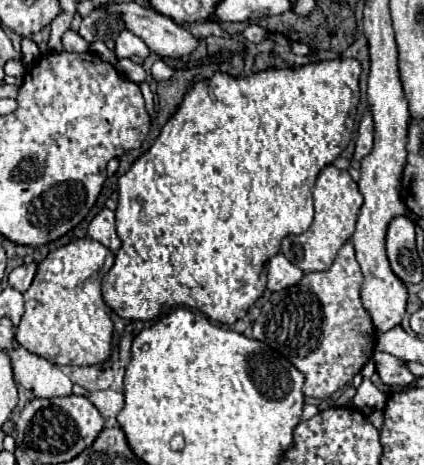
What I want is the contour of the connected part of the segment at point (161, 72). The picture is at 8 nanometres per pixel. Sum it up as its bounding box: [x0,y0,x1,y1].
[151,59,174,81]

